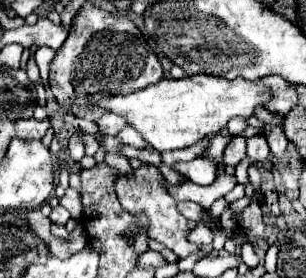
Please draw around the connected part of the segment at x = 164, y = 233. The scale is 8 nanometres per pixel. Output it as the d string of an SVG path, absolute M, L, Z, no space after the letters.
M140 169L138 171L138 179L118 179L116 181L116 195L122 201L122 207L128 213L142 213L150 219L150 227L148 227L148 235L156 241L160 241L164 247L168 247L170 251L176 253L176 257L186 257L190 253L198 253L200 247L194 243L188 243L186 235L190 233L190 229L186 227L186 219L178 213L176 209L176 201L166 193L164 185L162 185L162 175L156 169Z

